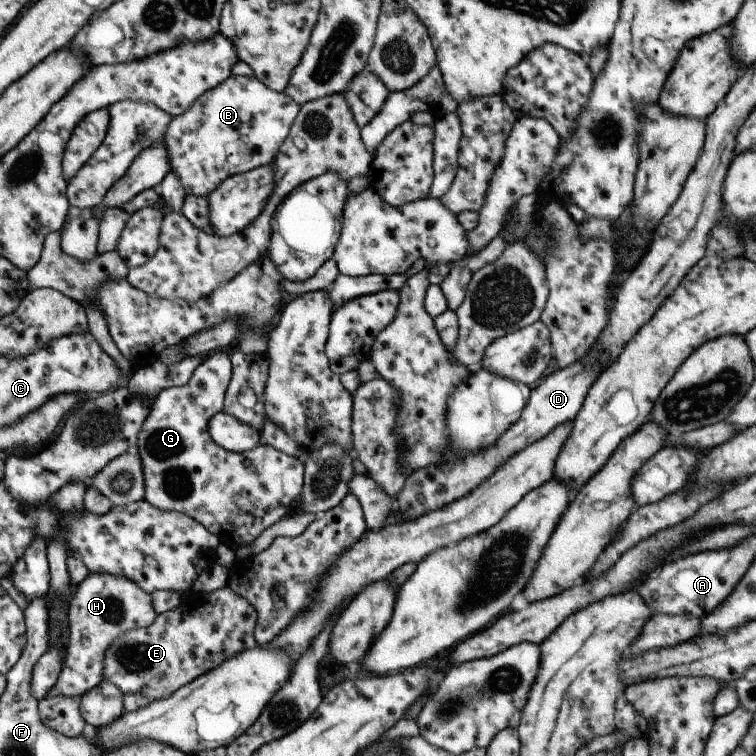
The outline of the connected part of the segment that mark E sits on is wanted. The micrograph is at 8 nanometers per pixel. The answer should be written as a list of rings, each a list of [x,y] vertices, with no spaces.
[[[227,586],[212,591],[210,595],[191,593],[175,608],[158,614],[148,627],[134,628],[116,636],[103,653],[102,680],[115,685],[123,695],[140,694],[149,702],[168,697],[234,654],[257,646],[253,634],[255,623],[252,605]]]

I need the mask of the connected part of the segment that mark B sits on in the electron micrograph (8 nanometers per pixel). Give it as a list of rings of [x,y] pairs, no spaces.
[[[230,75],[212,90],[201,94],[186,112],[171,117],[162,139],[167,150],[169,170],[179,178],[184,195],[206,198],[228,177],[272,164],[299,108],[282,91],[270,90],[259,80],[241,75]]]

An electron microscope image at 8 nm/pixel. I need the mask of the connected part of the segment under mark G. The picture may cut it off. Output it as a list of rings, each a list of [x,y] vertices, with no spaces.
[[[212,353],[203,358],[200,364],[193,370],[191,378],[185,385],[173,386],[158,392],[157,396],[150,403],[149,413],[143,424],[141,424],[140,432],[136,437],[136,452],[139,454],[139,459],[141,460],[141,468],[143,468],[143,486],[145,486],[144,500],[151,504],[156,510],[163,511],[176,511],[186,514],[189,518],[195,519],[205,530],[209,531],[209,534],[215,535],[218,542],[228,543],[233,549],[237,550],[239,547],[244,545],[249,545],[251,541],[259,536],[262,530],[265,530],[268,526],[275,524],[281,517],[285,517],[291,512],[294,507],[296,499],[301,493],[301,486],[303,485],[303,468],[302,462],[296,458],[291,458],[279,450],[275,450],[264,442],[260,442],[251,450],[247,450],[243,453],[233,453],[220,446],[217,446],[209,434],[207,434],[207,422],[209,418],[221,411],[221,406],[223,405],[224,393],[227,389],[227,384],[229,383],[231,376],[231,364],[230,359],[226,354]]]

